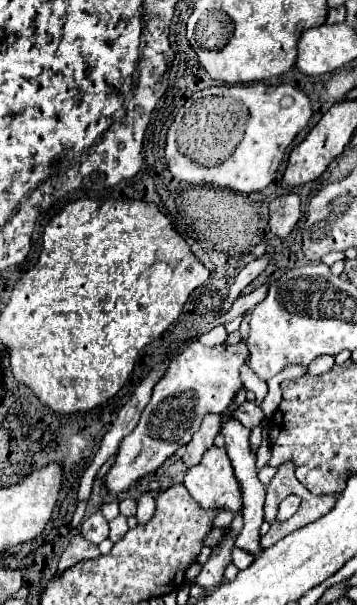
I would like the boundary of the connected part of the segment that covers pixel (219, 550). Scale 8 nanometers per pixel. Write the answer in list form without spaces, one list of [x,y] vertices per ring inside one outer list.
[[[226,535],[226,539],[214,547],[214,553],[210,555],[208,563],[202,565],[202,573],[196,577],[196,585],[200,585],[202,589],[214,589],[218,585],[222,585],[224,581],[224,569],[226,565],[232,561],[230,553],[234,547],[234,539],[230,535]]]

